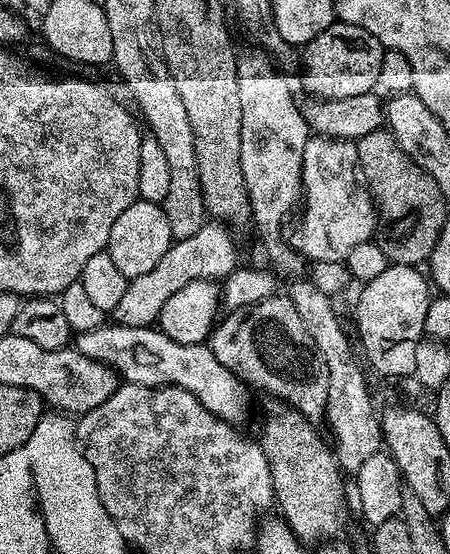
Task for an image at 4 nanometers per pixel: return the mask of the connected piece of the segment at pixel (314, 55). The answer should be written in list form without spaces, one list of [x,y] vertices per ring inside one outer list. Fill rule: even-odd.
[[[333,22],[322,34],[315,36],[310,43],[303,45],[304,52],[304,88],[309,97],[318,100],[338,100],[354,98],[358,94],[366,94],[375,89],[378,82],[378,69],[382,66],[382,58],[386,49],[374,38],[374,34],[366,34],[362,26]]]

